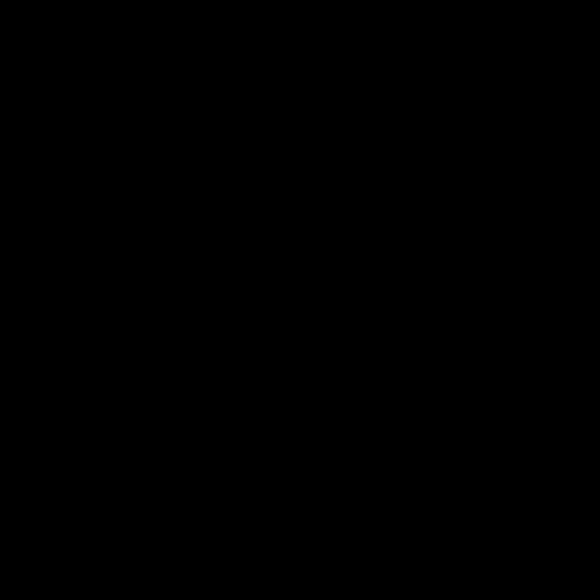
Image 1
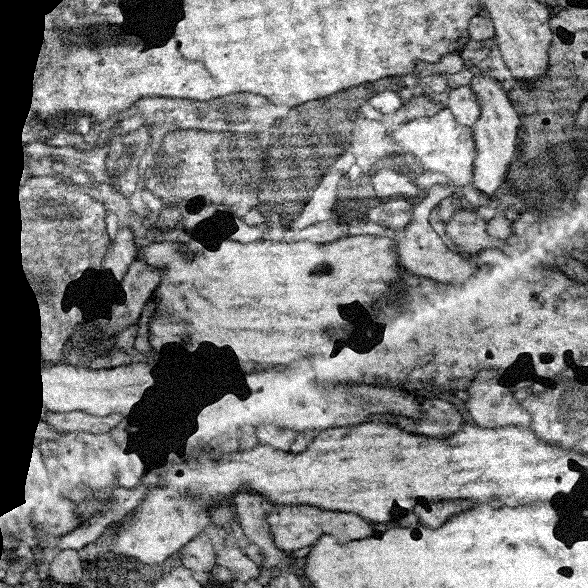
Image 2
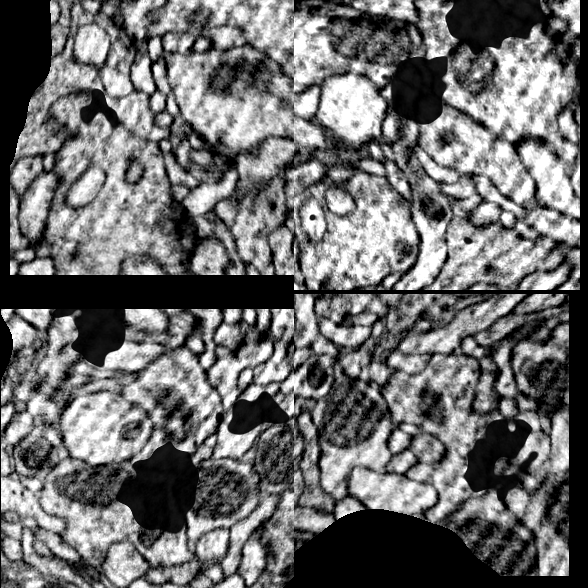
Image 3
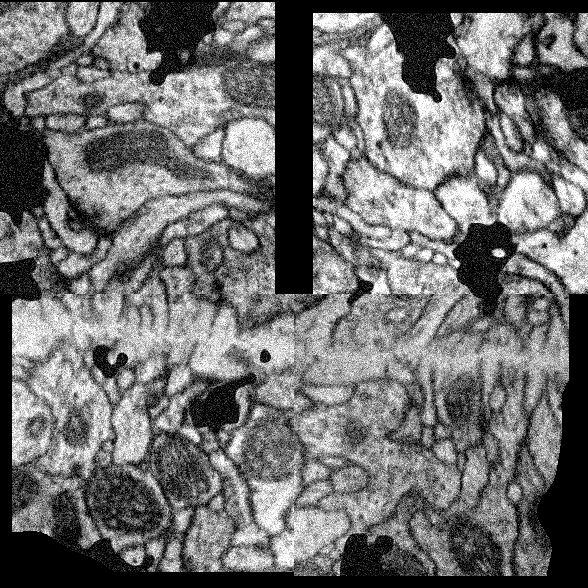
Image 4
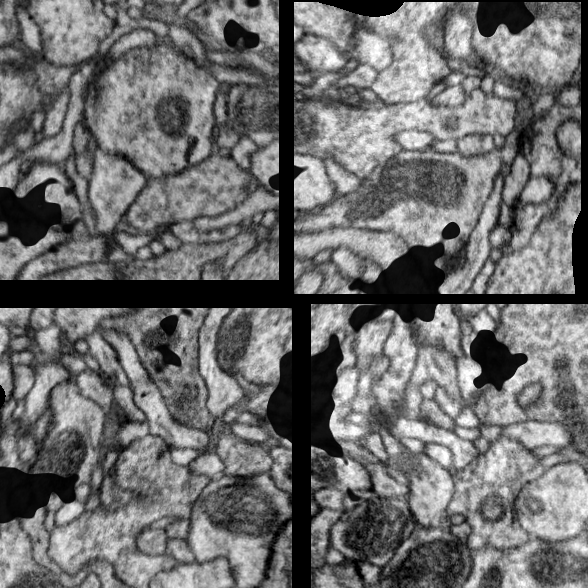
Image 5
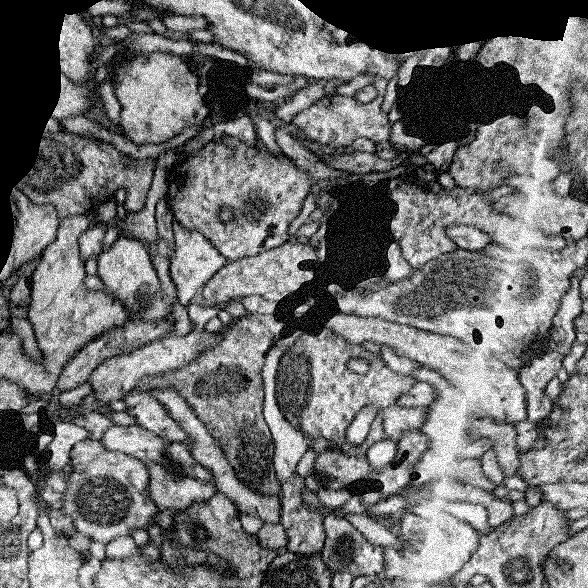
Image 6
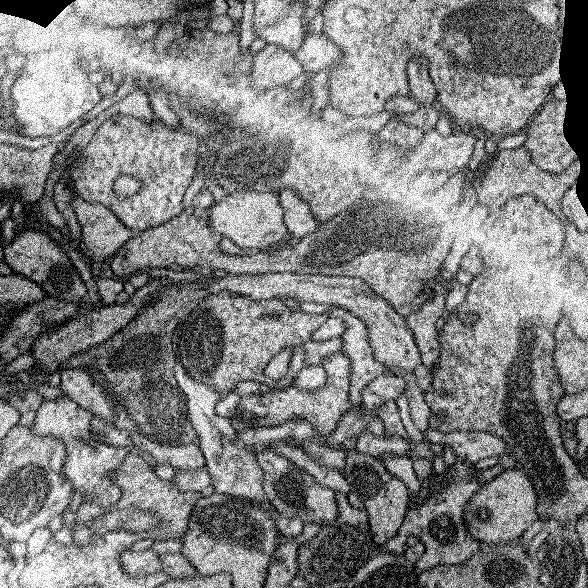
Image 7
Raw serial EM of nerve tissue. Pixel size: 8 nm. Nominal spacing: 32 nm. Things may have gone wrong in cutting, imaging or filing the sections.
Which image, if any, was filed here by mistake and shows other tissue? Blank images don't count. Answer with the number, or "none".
2

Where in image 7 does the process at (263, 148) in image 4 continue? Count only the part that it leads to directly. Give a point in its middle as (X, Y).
(252, 220)

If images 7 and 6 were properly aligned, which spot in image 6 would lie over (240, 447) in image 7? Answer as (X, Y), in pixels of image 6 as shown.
(312, 509)

